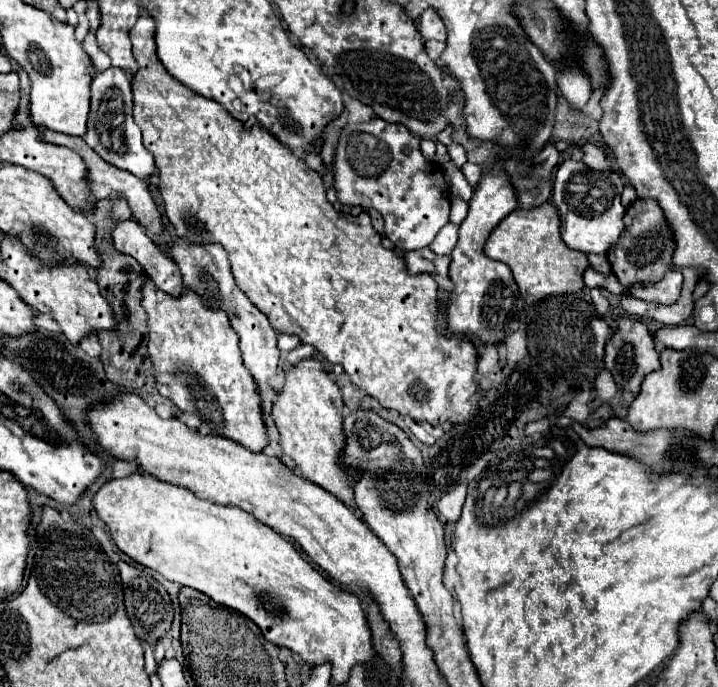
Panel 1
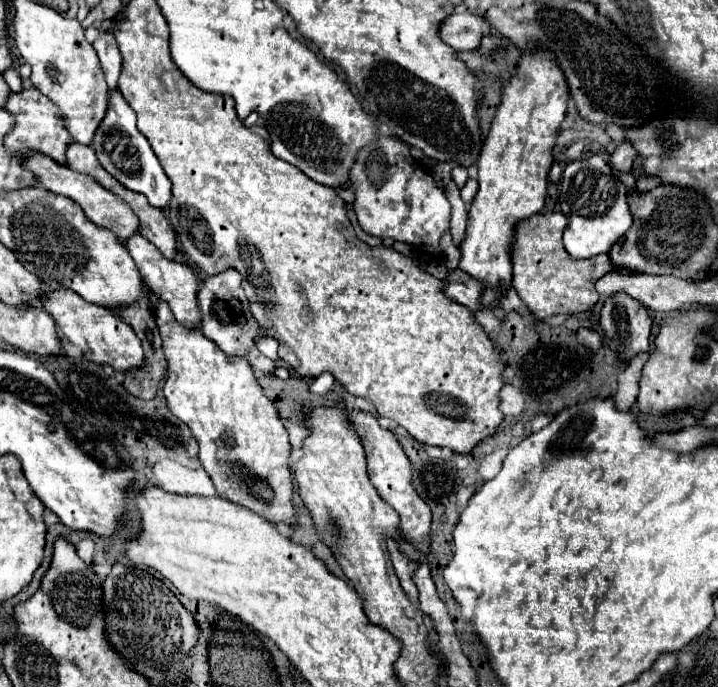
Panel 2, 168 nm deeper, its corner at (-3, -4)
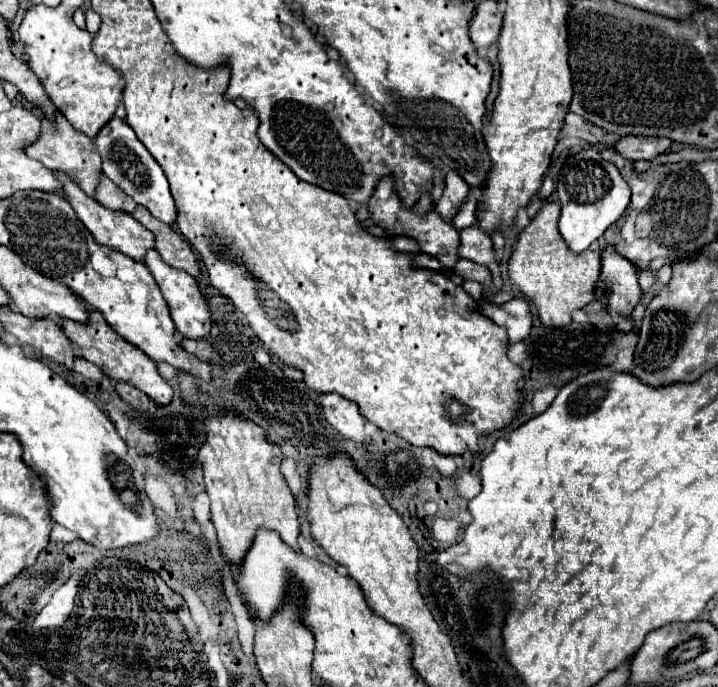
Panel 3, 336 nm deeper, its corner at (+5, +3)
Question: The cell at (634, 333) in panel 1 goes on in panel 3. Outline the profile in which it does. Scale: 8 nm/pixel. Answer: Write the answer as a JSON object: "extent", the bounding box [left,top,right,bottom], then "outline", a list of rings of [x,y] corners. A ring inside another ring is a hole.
{"extent":[594,248,642,320],"outline":[[[604,248],[602,272],[596,282],[594,294],[596,300],[600,300],[606,306],[608,314],[630,320],[642,296],[636,266],[624,256],[620,256],[616,250]]]}

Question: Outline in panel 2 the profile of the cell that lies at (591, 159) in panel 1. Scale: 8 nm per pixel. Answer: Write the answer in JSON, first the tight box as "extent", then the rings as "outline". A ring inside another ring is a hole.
{"extent":[610,143,636,171],"outline":[[[622,143],[614,153],[612,153],[612,157],[610,157],[610,161],[612,161],[612,167],[616,169],[616,171],[630,171],[632,169],[632,163],[634,163],[634,159],[636,159],[636,149],[630,145],[630,143]]]}

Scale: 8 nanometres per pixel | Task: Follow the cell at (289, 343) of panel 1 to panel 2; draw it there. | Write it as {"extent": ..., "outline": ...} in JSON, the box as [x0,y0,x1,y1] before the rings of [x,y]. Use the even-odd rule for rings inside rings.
{"extent":[257,338,279,360],"outline":[[[262,338],[257,341],[259,351],[272,360],[278,359],[279,343],[272,338]]]}

